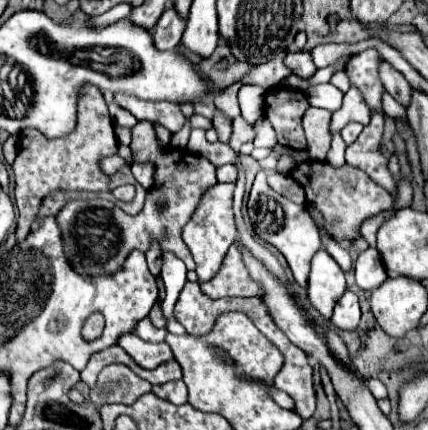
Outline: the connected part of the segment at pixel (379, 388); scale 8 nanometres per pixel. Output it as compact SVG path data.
M371 376L371 378L367 380L367 388L371 390L371 394L373 394L377 400L381 400L381 398L387 398L387 388L383 386L383 382L381 382L379 378Z

